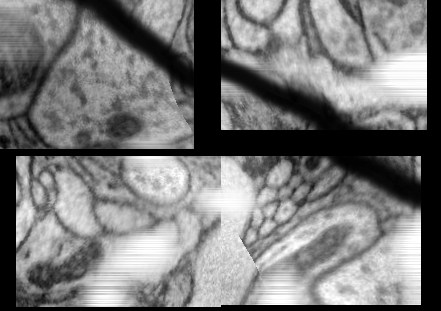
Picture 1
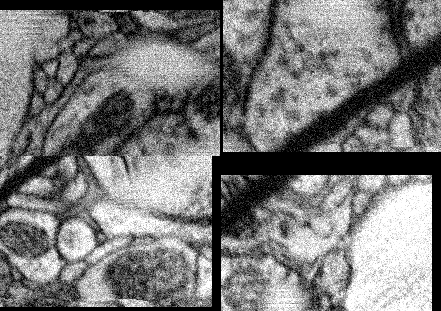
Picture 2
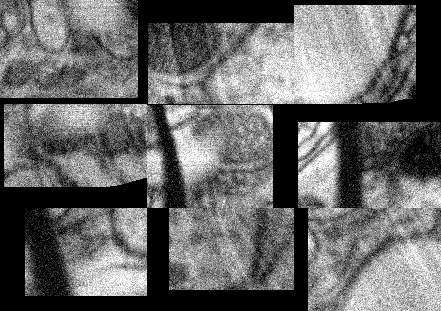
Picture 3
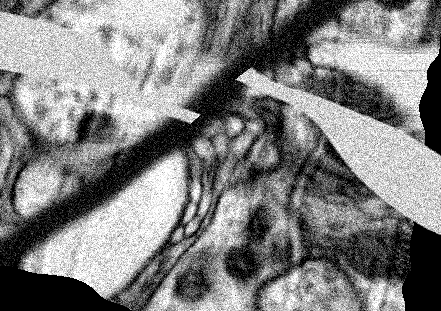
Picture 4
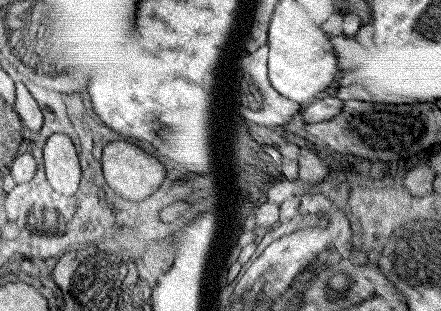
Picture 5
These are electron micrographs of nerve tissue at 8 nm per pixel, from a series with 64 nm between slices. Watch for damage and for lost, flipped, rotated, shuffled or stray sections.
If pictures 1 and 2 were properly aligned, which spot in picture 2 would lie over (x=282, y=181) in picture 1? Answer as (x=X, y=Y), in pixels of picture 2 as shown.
(x=57, y=35)

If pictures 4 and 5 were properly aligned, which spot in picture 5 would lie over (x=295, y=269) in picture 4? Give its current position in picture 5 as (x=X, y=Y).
(x=348, y=310)

